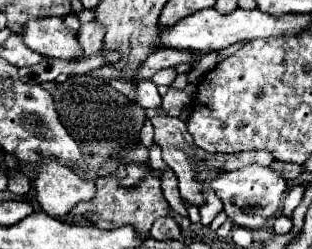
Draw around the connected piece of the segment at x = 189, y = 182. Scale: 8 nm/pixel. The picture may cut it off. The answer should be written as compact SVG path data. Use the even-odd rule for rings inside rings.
M157 116L157 118L151 118L151 124L153 124L153 142L161 148L163 152L163 162L167 166L171 166L171 170L175 172L179 184L179 194L181 198L191 204L191 206L203 206L205 204L205 198L203 198L203 190L201 190L201 184L197 182L197 174L201 170L211 169L223 169L224 171L233 171L247 164L259 164L259 166L269 166L273 162L273 158L267 154L267 152L239 152L239 154L222 154L207 153L193 144L193 136L185 130L185 122L179 120L179 118L169 118L169 116Z

